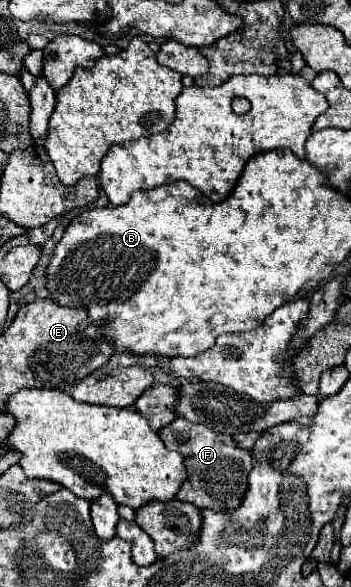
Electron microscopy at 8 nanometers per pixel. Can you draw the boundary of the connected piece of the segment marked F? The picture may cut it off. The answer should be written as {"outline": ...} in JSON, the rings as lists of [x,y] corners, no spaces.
{"outline":[[[177,417],[173,423],[159,431],[163,443],[179,451],[185,457],[185,467],[189,471],[189,479],[177,493],[179,501],[187,501],[199,509],[213,509],[213,511],[233,511],[241,505],[245,491],[247,491],[247,475],[253,469],[251,451],[239,449],[231,435],[217,433],[205,425],[191,423],[183,417]]]}

